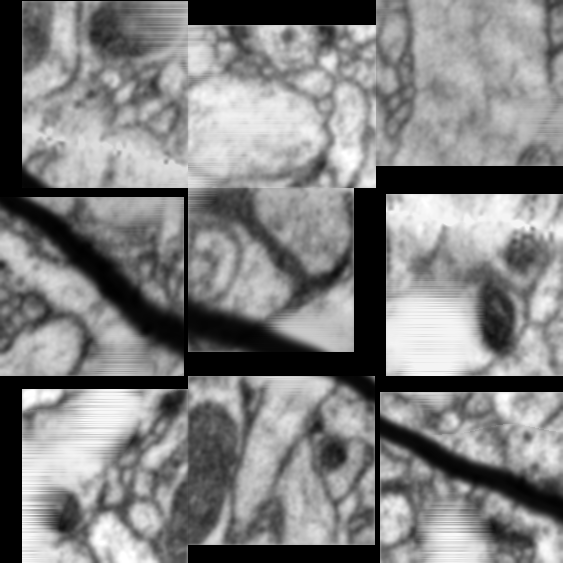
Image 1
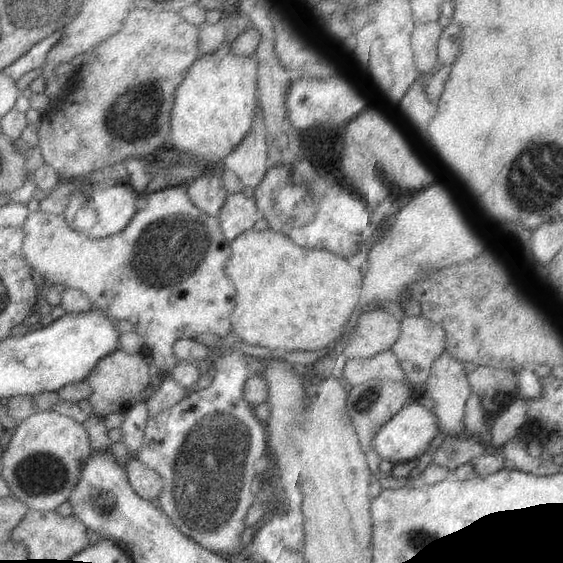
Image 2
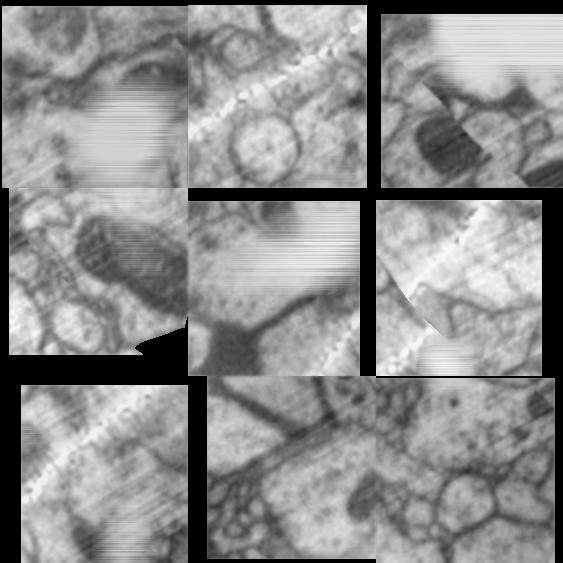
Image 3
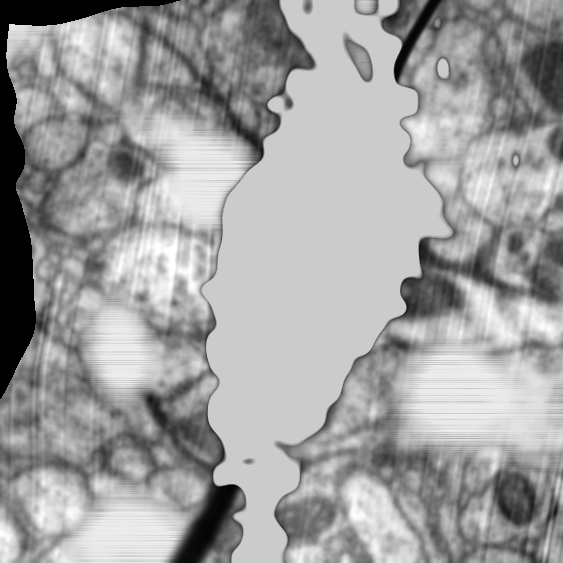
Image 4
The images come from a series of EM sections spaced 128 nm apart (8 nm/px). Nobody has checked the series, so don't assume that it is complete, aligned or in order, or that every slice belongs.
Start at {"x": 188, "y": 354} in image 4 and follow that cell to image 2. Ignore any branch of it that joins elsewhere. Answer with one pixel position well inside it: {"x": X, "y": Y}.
{"x": 98, "y": 211}

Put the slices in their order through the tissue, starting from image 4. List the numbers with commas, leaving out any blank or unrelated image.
4, 3, 1, 2

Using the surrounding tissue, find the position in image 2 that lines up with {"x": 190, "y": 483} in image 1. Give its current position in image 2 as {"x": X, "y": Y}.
{"x": 211, "y": 476}

